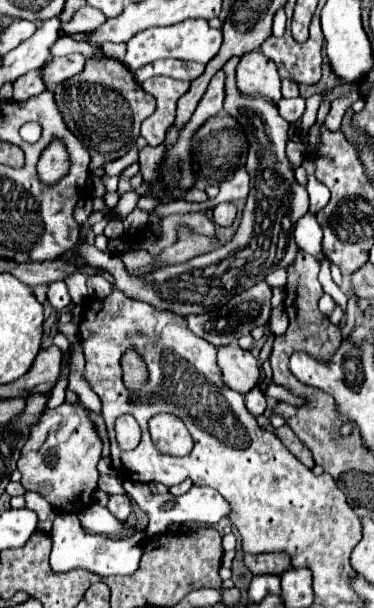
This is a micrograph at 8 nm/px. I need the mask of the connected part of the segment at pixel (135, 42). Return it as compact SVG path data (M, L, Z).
M187 19L185 23L175 23L169 27L159 27L159 29L145 29L139 35L135 35L127 43L127 55L125 55L125 65L135 71L147 63L153 63L157 59L183 59L183 61L199 61L199 63L209 63L221 47L221 31L209 27L205 19Z

